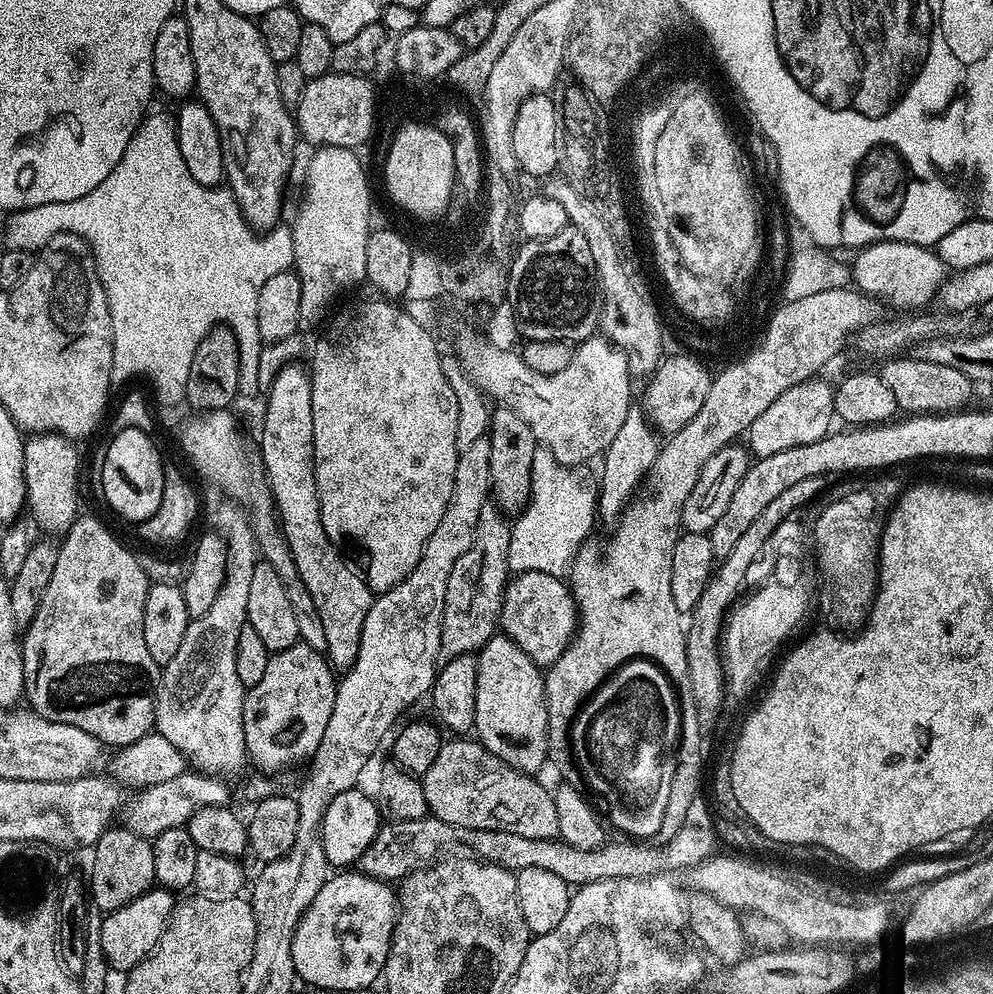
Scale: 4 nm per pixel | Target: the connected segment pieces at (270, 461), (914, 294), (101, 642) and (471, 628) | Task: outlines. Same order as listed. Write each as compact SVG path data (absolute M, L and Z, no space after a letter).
M284 364L272 380L264 421L260 424L260 460L264 463L267 491L272 494L272 507L294 558L302 586L314 598L318 618L326 630L326 659L337 673L354 666L362 638L362 626L370 610L374 593L368 581L340 557L337 545L326 534L320 521L318 486L314 474L314 414L312 413L312 377L300 364Z
M880 240L859 249L855 256L856 261L850 264L850 276L855 287L865 295L877 301L885 300L896 308L923 309L920 307L935 297L946 279L945 266L935 251L910 242Z
M77 515L70 530L65 532L58 548L56 565L46 591L36 610L34 618L25 628L22 636L24 650L24 691L31 711L50 722L62 722L66 726L78 726L78 730L86 730L86 734L94 734L105 746L123 746L130 742L138 742L138 738L153 731L156 723L156 686L158 683L158 665L150 658L150 650L146 650L146 638L143 638L142 619L145 613L146 594L150 581L142 570L139 557L132 554L107 528L94 516Z
M484 504L478 514L478 526L470 542L470 550L466 550L466 554L454 562L454 570L450 570L440 639L440 655L444 660L479 653L497 631L504 589L508 587L510 579L508 555L512 530L509 521L504 520L507 520L505 513L500 511L497 504Z

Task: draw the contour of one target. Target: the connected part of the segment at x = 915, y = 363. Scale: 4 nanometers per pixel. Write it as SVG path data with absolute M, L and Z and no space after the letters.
M904 354L899 358L888 358L878 368L882 382L894 394L897 409L908 414L943 414L963 409L964 404L972 396L973 381L969 380L962 370L954 370L954 366L942 366L938 362L918 360Z

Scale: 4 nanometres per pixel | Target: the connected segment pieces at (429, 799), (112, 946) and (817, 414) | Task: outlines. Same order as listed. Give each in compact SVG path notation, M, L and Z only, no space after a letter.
M452 738L452 741L441 743L438 750L438 758L434 758L434 762L430 765L430 770L426 770L426 774L422 777L424 785L424 793L426 794L426 802L428 803L428 811L433 816L437 816L442 822L450 822L454 826L462 826L463 828L477 828L478 830L502 830L506 834L519 834L522 838L538 838L539 840L554 840L560 835L558 830L558 812L554 810L554 802L552 801L552 792L544 789L542 785L536 781L535 775L520 772L516 768L511 768L506 762L502 762L494 754L490 754L490 750L486 750L484 745L472 738Z
M153 886L146 894L134 898L126 906L107 913L99 921L102 938L102 954L108 959L109 969L116 968L121 974L127 974L138 967L158 946L162 934L172 918L174 896L167 888Z
M824 378L803 380L798 386L790 386L754 422L746 433L746 447L753 457L779 454L781 450L790 450L790 446L802 446L806 442L818 442L821 438L833 431L836 407L834 398L836 393L833 385L827 384Z

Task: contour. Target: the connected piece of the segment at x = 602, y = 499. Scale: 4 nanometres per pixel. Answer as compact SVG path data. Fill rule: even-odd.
M632 406L626 414L626 420L619 427L618 434L602 453L604 469L598 472L598 516L608 526L619 521L620 513L628 507L637 495L636 487L645 483L648 471L654 466L662 447L661 437L655 428L648 423L647 416L639 407Z

